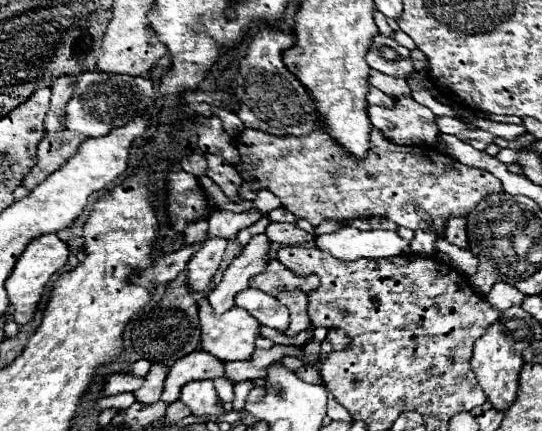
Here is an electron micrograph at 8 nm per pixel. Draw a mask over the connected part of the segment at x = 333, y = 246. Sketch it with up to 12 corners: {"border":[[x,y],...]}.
{"border":[[349,226],[317,236],[315,244],[339,260],[409,254],[397,232]]}

